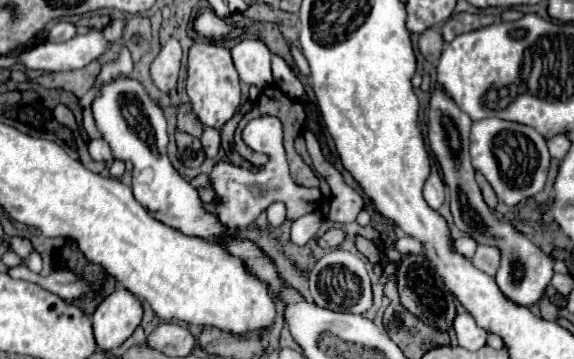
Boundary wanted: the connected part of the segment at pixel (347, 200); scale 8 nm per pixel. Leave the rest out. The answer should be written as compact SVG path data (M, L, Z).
M306 132L304 138L306 138L306 148L310 152L310 158L312 158L312 164L314 164L316 172L332 188L332 204L330 204L330 216L328 216L328 220L330 222L338 222L338 224L354 222L356 216L358 216L358 212L364 206L362 196L344 182L342 174L330 162L326 162L326 158L322 156L322 150L320 150L320 144L318 144L316 136L312 132Z

